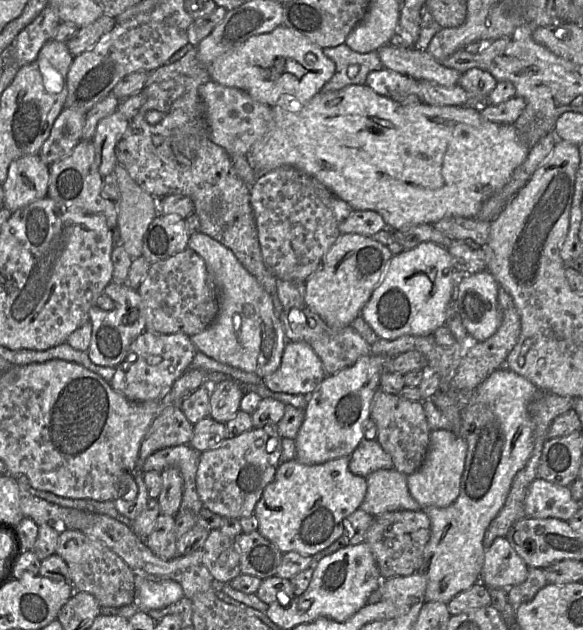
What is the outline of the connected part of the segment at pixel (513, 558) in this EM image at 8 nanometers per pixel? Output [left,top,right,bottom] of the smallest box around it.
[480,537,529,589]

